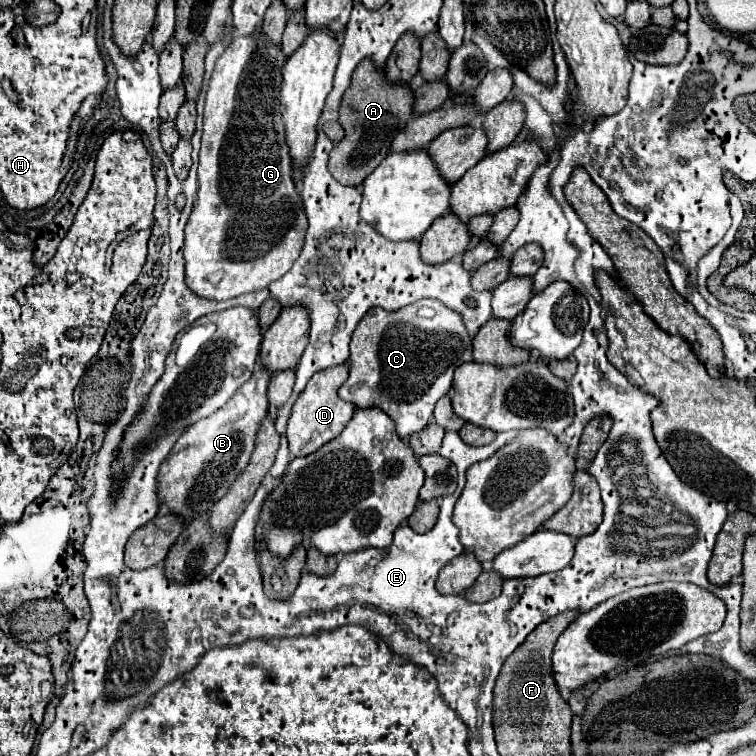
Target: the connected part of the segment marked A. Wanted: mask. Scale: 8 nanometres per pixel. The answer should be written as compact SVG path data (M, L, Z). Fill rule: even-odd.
M363 61L353 75L353 83L343 97L341 105L341 125L345 137L335 145L329 155L329 171L343 185L361 185L363 179L385 159L389 153L391 139L407 125L411 119L413 95L407 85L391 85L381 69Z

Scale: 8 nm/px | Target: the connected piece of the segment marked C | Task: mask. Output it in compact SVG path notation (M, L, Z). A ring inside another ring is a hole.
M421 299L421 303L407 305L395 313L387 313L377 307L377 309L371 309L359 321L353 333L351 355L349 355L349 379L341 385L339 397L347 403L353 403L359 409L377 407L385 411L395 421L397 435L405 439L429 425L435 403L443 395L447 395L447 391L451 389L455 367L471 359L473 359L471 357L471 337L467 335L461 317L455 311L443 307L443 303L433 301L433 299ZM421 307L435 307L435 315L431 319L419 319L417 311Z

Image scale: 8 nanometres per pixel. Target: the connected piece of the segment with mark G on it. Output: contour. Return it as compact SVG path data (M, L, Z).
M259 33L249 35L249 37L239 37L233 39L233 43L225 49L225 53L217 59L211 81L209 81L209 91L207 91L207 101L205 101L205 117L203 117L203 139L201 139L201 151L199 151L199 189L197 189L197 199L193 205L193 211L189 215L187 227L185 227L185 285L199 295L201 299L213 299L213 301L225 301L239 297L243 293L259 291L265 289L269 283L277 281L283 277L295 259L299 257L299 251L303 247L305 231L307 231L307 219L303 215L303 203L295 191L293 179L291 179L291 157L287 151L285 143L285 131L283 123L279 119L279 91L281 91L281 69L277 63L283 63L283 53L279 47L275 47L271 41L263 39Z

